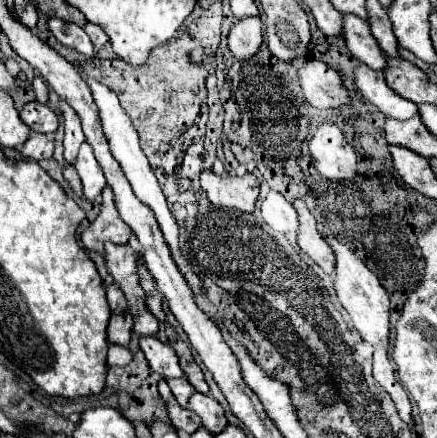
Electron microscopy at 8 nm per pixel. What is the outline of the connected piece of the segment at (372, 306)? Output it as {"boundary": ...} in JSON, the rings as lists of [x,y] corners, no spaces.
{"boundary":[[[324,236],[328,246],[332,248],[334,256],[336,256],[336,264],[334,264],[334,290],[336,290],[336,296],[340,300],[340,304],[346,308],[346,312],[350,314],[352,322],[354,322],[354,328],[360,332],[360,336],[370,342],[374,346],[374,378],[376,382],[392,396],[396,408],[398,408],[398,414],[404,422],[412,422],[412,406],[410,406],[410,400],[408,400],[408,394],[404,392],[404,388],[400,386],[396,374],[394,374],[394,368],[388,360],[388,334],[390,334],[390,326],[388,326],[388,316],[390,316],[390,300],[388,300],[388,294],[386,290],[382,288],[382,284],[378,282],[376,274],[372,270],[368,270],[368,266],[356,256],[356,252],[352,248],[348,248],[346,244],[342,244],[340,240],[336,238],[330,238],[330,236]]]}

